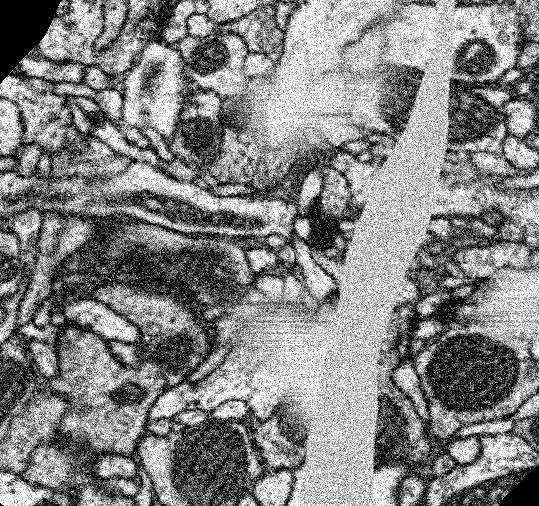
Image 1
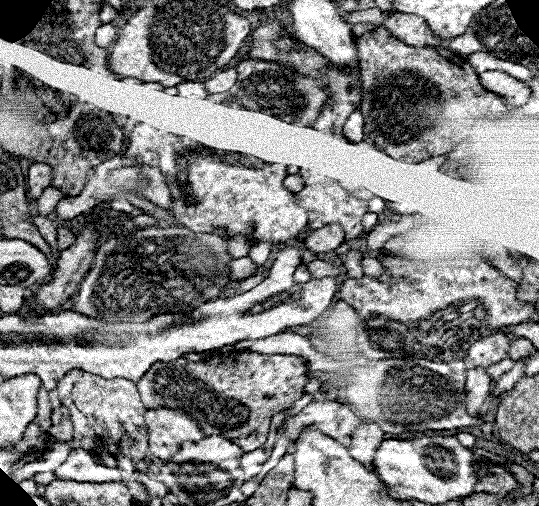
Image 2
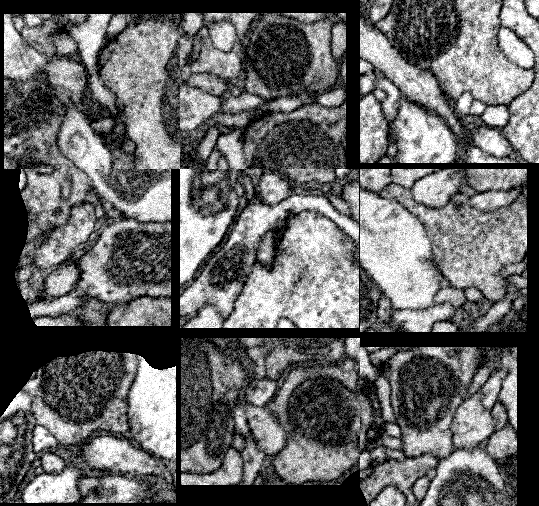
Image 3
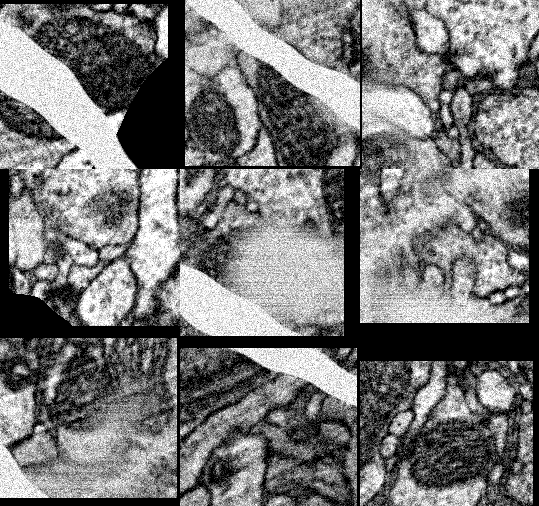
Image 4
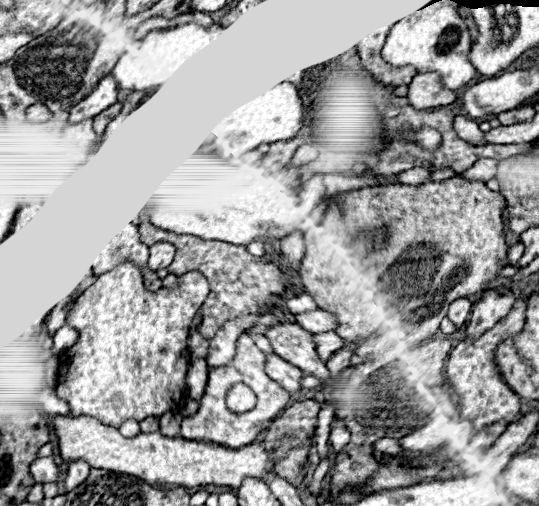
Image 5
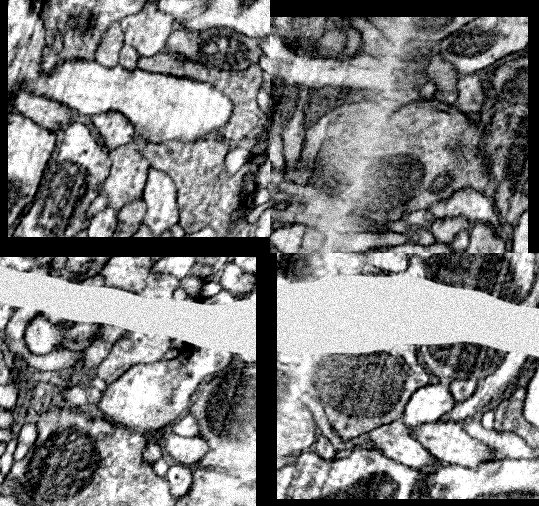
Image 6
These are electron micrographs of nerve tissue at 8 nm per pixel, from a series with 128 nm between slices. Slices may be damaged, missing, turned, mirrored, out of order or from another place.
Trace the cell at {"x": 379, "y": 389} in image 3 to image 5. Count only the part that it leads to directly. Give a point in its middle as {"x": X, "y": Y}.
{"x": 2, "y": 48}

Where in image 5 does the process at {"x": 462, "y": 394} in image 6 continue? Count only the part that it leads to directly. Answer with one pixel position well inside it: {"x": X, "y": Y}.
{"x": 485, "y": 438}

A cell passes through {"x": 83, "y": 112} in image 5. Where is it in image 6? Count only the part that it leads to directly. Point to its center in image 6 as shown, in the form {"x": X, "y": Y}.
{"x": 147, "y": 31}

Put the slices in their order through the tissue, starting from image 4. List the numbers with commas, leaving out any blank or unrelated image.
4, 2, 1, 6, 3, 5

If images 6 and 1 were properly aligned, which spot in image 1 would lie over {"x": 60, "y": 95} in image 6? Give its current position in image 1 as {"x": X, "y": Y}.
{"x": 340, "y": 35}

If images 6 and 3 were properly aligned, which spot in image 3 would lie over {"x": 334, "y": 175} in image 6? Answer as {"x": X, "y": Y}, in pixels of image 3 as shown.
{"x": 159, "y": 53}

